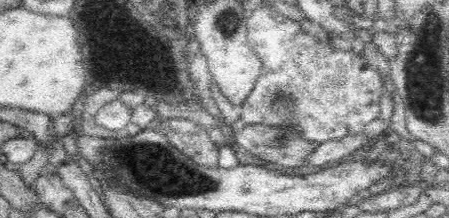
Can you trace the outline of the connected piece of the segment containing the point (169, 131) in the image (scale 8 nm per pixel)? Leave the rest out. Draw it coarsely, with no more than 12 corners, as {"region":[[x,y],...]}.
{"region":[[180,117],[160,131],[196,163],[218,165],[219,147],[207,128]]}

